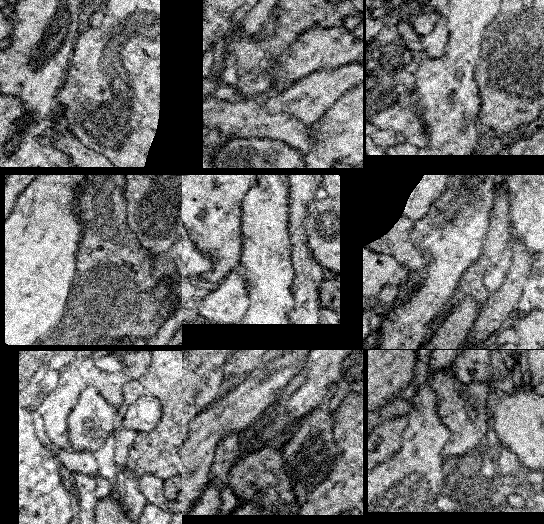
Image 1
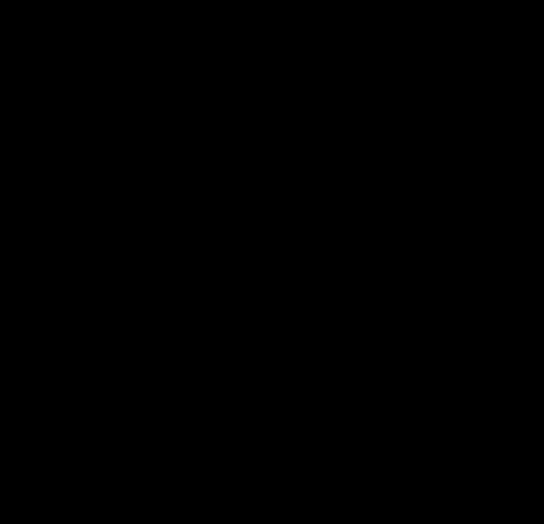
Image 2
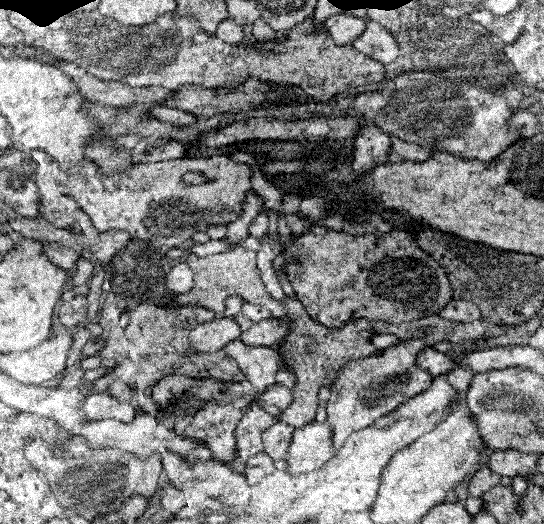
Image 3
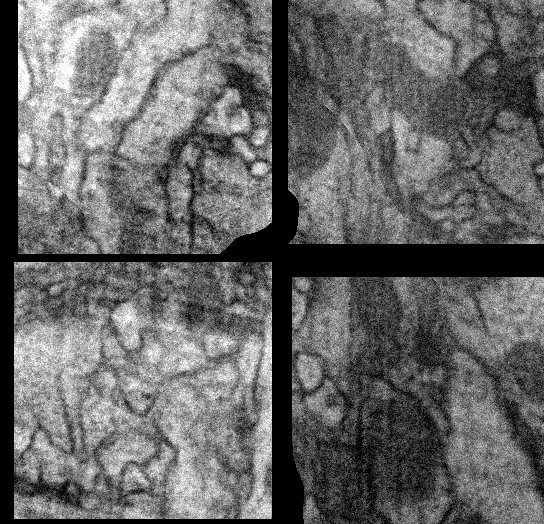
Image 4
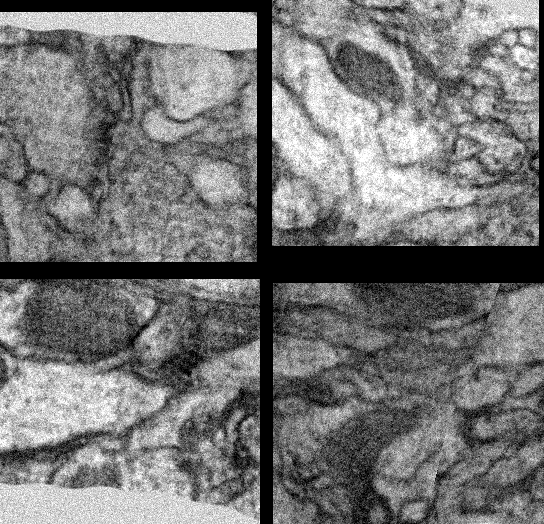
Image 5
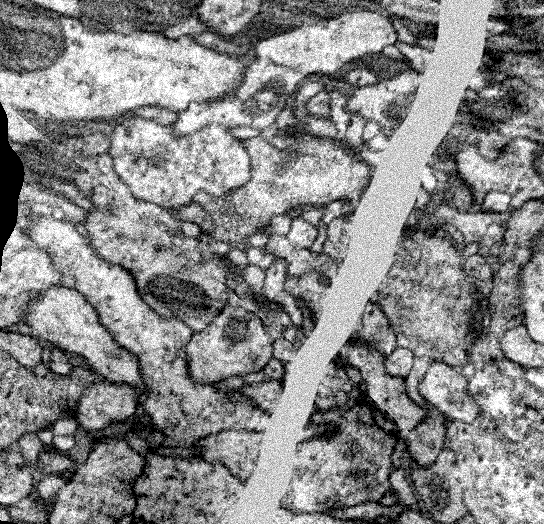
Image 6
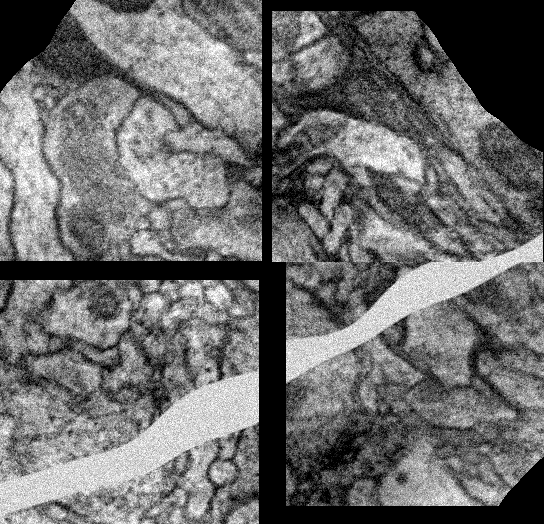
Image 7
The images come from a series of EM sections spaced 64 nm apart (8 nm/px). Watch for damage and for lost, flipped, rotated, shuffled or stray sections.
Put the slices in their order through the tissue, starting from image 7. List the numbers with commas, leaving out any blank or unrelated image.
7, 6, 5, 4, 3, 1

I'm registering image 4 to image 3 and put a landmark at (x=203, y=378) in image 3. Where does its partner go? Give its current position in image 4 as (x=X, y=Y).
(x=65, y=409)

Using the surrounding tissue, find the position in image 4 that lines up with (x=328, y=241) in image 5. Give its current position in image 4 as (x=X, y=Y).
(x=247, y=70)

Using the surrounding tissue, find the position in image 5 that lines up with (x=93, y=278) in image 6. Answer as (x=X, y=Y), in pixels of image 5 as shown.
(x=287, y=55)

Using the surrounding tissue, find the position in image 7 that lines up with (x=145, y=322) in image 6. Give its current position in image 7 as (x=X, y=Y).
(x=45, y=237)

